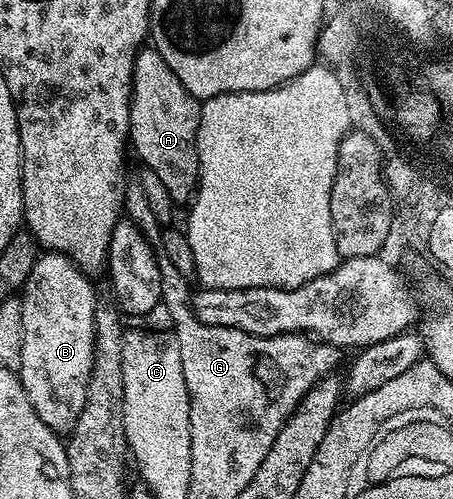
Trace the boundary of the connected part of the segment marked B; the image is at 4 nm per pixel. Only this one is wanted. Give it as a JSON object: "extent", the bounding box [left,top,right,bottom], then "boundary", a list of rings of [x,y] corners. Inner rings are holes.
{"extent":[18,252,98,435],"boundary":[[[45,252],[36,260],[30,284],[23,290],[20,323],[24,326],[24,342],[20,352],[18,376],[28,392],[32,406],[45,423],[61,435],[71,434],[78,415],[86,403],[88,384],[94,363],[94,319],[98,308],[93,278],[65,253]]]}

